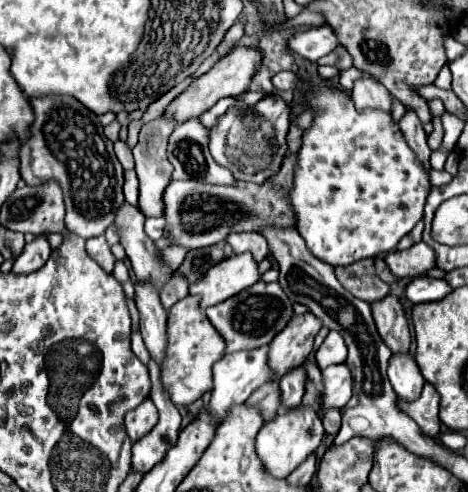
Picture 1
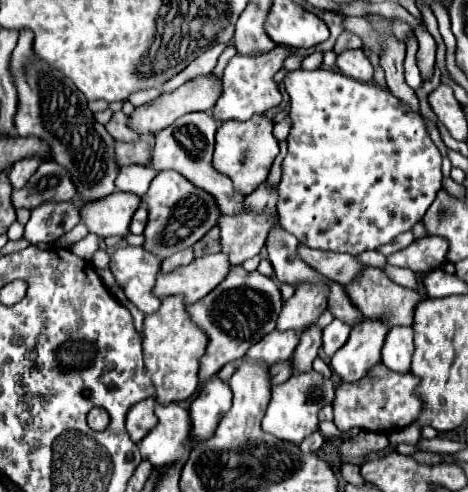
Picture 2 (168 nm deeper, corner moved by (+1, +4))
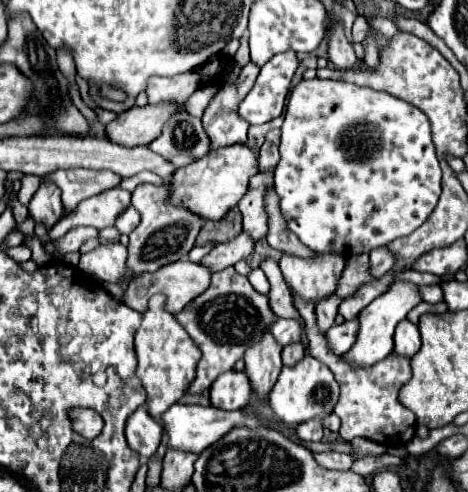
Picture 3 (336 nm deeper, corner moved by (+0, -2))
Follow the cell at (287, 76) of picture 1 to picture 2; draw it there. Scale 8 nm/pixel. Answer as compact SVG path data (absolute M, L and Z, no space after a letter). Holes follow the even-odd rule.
M294 70L284 78L284 86L286 92L290 96L290 120L292 120L292 128L288 134L288 154L282 162L282 180L278 184L278 222L282 224L282 228L286 228L286 232L294 234L298 238L298 242L310 246L310 248L318 248L318 250L332 250L332 252L346 252L346 254L360 254L366 250L376 250L382 244L392 242L398 234L408 232L416 222L422 220L422 216L426 214L426 210L430 208L430 204L434 202L438 190L442 188L442 154L438 152L438 148L434 146L428 130L426 130L426 122L420 114L416 114L406 102L396 100L396 96L386 90L380 88L376 84L366 84L366 82L358 82L350 76L340 74L338 70Z

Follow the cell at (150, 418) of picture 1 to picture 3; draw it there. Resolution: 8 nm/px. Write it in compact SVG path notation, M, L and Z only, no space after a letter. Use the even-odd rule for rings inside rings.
M139 406L127 418L127 428L125 428L127 444L143 458L151 458L155 454L155 450L161 444L161 434L163 434L161 424L149 416L145 406Z

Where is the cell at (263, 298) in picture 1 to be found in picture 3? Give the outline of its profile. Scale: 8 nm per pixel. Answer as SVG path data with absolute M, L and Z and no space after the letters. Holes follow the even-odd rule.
M235 268L215 272L209 290L205 290L203 296L195 298L195 302L189 302L179 314L175 314L175 318L203 352L197 364L197 376L187 392L207 390L213 384L213 380L219 374L229 372L235 366L235 362L243 358L245 350L259 342L277 320L269 306L269 298L259 294L251 286L249 278L237 274Z

